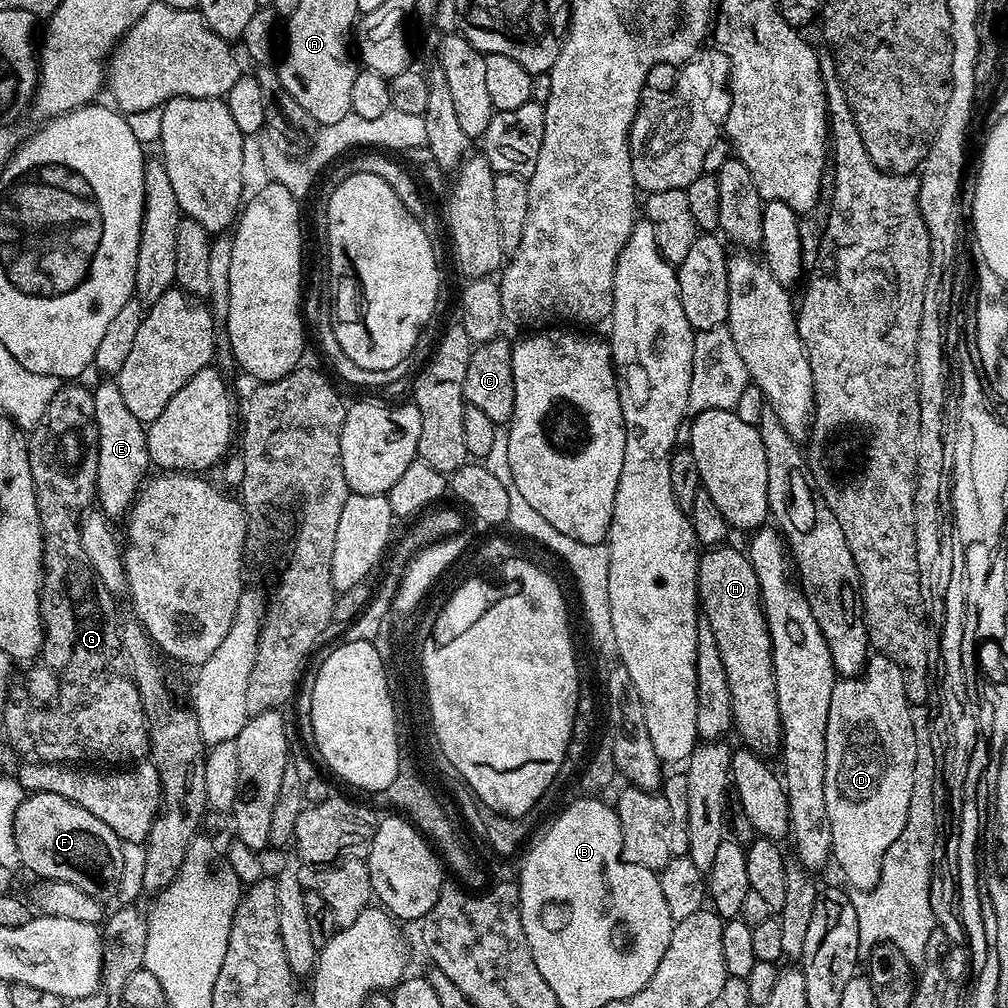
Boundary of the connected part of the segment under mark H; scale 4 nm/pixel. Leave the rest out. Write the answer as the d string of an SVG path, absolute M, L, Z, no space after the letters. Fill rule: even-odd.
M717 546L709 548L700 556L700 564L696 567L696 591L698 593L699 603L702 605L702 615L709 620L710 626L713 627L714 636L718 642L718 650L721 651L722 664L725 666L726 680L729 682L730 702L732 703L732 722L734 732L741 736L743 743L752 751L761 754L775 753L780 747L780 715L778 714L778 698L774 690L774 670L772 669L772 643L770 642L770 634L766 626L766 618L764 617L764 607L760 604L760 587L758 586L758 577L754 574L754 566L750 566L747 555L743 551L740 552L736 548L728 548L729 546Z

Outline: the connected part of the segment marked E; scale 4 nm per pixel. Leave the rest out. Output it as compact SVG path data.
M104 378L101 381L100 385L92 388L94 422L98 422L98 478L94 500L109 518L124 518L136 500L140 485L149 475L148 433L146 425L130 414L115 379Z

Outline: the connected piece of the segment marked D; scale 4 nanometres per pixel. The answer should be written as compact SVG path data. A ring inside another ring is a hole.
M882 654L869 655L868 663L858 676L837 679L834 694L830 694L830 718L826 718L826 814L830 814L830 834L832 835L831 859L836 860L840 872L853 885L855 891L868 892L878 882L882 874L882 858L886 850L894 842L898 842L898 834L902 834L902 826L906 826L906 814L910 814L910 793L914 791L914 758L916 757L916 722L913 705L906 698L906 686L902 686L902 670L890 662Z

